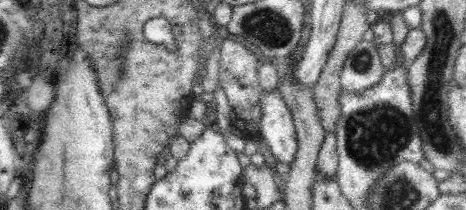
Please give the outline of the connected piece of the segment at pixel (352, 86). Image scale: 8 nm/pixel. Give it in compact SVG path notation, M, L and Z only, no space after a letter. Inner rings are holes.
M362 40L346 57L340 76L341 88L348 88L349 92L364 92L382 80L385 72L375 44Z

